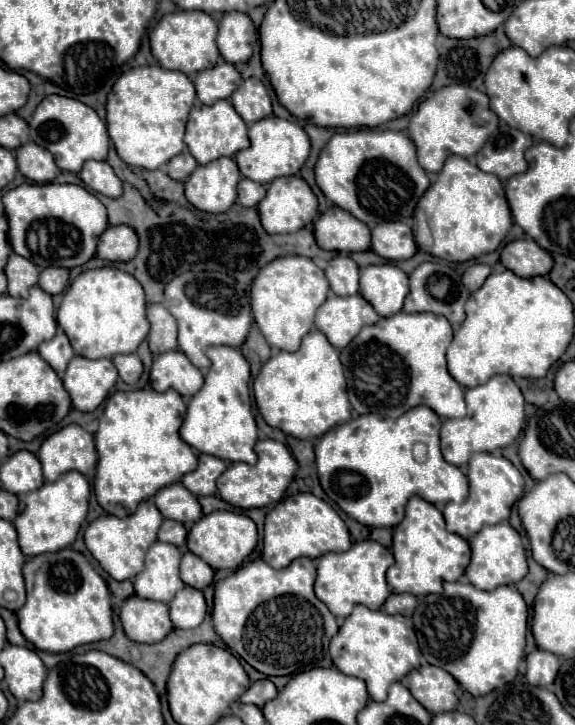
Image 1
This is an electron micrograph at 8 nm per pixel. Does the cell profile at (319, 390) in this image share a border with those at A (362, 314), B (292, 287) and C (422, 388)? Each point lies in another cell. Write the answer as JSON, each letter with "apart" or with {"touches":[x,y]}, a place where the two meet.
{"A":{"touches":[327,339]},"B":{"touches":[298,347]},"C":{"touches":[345,383]}}

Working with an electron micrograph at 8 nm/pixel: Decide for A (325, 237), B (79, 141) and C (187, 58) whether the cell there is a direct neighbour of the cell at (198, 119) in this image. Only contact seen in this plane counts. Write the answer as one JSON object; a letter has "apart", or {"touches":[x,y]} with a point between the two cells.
{"A":"apart","B":"apart","C":"apart"}

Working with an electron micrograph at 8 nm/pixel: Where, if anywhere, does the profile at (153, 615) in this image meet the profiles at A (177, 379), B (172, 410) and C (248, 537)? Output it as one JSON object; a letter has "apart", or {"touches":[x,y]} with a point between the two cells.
{"A":"apart","B":"apart","C":"apart"}

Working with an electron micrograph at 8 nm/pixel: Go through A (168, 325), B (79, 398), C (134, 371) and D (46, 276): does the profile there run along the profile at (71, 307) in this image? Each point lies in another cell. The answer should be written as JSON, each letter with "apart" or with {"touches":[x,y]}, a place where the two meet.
{"A":{"touches":[149,327]},"B":{"touches":[92,358]},"C":{"touches":[123,353]},"D":{"touches":[66,287]}}

